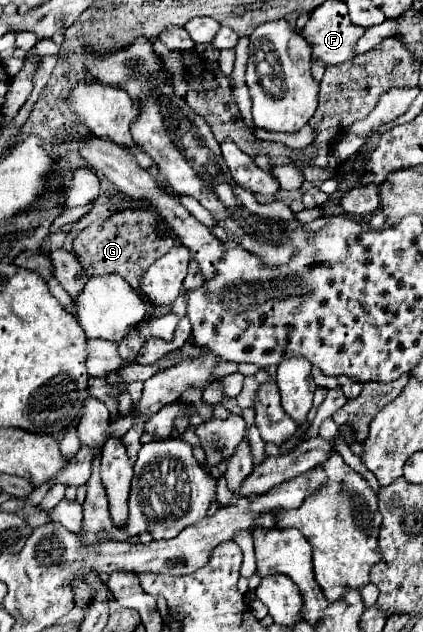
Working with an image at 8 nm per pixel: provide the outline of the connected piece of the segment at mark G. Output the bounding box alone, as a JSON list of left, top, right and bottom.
[74,208,174,292]

